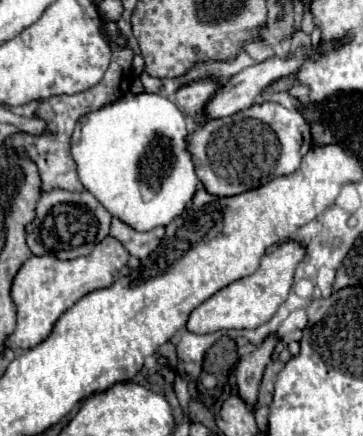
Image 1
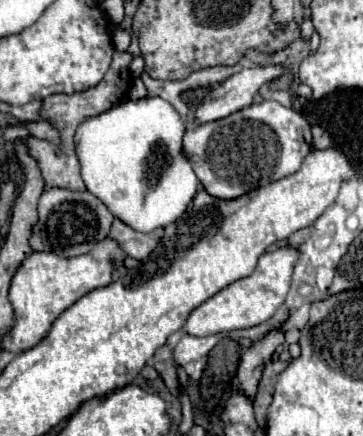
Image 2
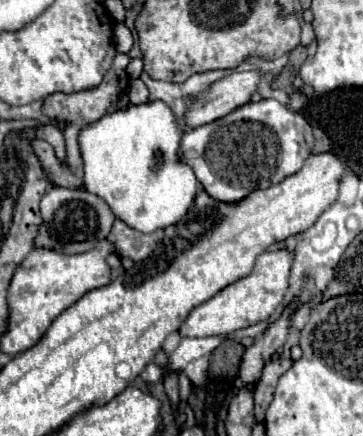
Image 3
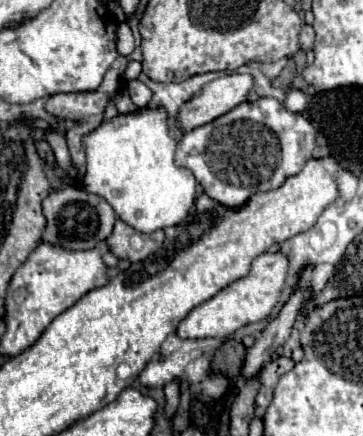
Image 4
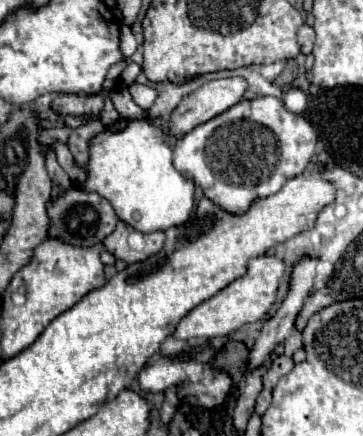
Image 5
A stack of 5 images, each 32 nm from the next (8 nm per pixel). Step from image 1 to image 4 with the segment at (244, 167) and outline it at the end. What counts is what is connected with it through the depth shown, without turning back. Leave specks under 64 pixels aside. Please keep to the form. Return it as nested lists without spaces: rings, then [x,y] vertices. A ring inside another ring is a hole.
[[[258,98],[186,132],[176,146],[176,164],[188,168],[212,200],[240,208],[240,204],[248,204],[252,192],[280,188],[288,176],[300,172],[312,158],[314,146],[316,130],[302,114],[288,112],[276,98]]]

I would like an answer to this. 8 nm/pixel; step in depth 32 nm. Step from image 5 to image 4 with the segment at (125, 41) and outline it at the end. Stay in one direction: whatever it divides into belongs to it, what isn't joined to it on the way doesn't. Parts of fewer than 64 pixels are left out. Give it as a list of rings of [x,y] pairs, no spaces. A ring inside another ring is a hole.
[[[122,22],[122,24],[118,26],[118,52],[120,52],[122,56],[130,56],[130,54],[134,52],[134,46],[136,46],[134,36],[128,34],[128,30],[130,30],[130,26],[128,26],[126,22]]]

